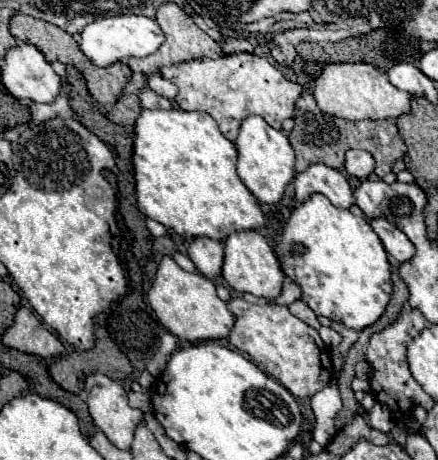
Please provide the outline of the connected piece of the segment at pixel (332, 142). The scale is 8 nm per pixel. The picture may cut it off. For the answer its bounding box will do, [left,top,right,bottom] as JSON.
[288,94,406,176]

